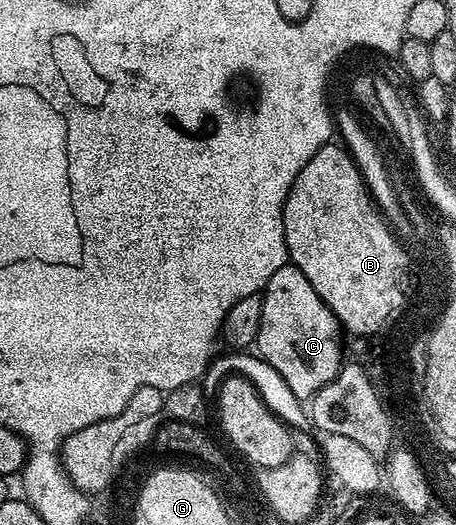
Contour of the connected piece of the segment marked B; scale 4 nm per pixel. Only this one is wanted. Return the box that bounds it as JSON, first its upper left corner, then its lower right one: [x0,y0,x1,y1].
[284,145,406,336]

